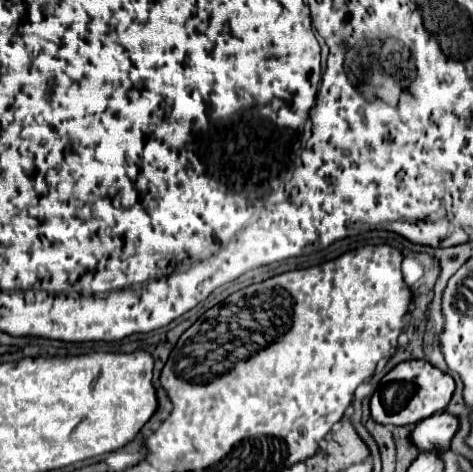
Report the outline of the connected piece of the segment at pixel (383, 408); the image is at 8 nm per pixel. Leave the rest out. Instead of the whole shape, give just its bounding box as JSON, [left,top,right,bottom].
[370,359,456,427]

